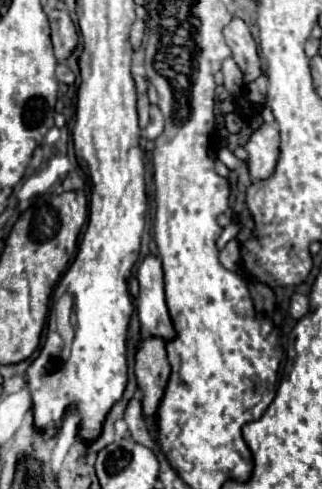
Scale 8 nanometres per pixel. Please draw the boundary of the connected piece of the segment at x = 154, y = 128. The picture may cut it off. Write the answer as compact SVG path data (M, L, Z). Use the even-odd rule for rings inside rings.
M151 105L151 121L145 129L145 139L155 139L163 133L163 125L165 125L165 119L163 119L163 113L157 105Z

